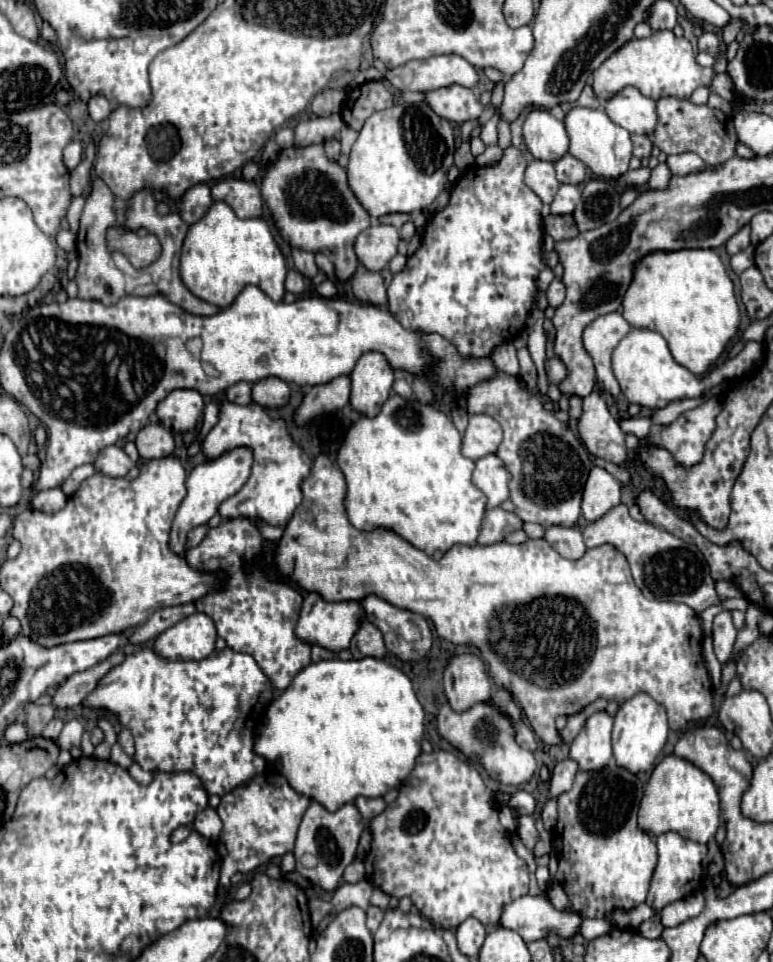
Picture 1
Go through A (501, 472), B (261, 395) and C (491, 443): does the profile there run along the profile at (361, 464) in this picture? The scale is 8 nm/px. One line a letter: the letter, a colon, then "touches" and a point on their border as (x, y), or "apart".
A: touches (477, 486)
B: apart
C: touches (463, 453)

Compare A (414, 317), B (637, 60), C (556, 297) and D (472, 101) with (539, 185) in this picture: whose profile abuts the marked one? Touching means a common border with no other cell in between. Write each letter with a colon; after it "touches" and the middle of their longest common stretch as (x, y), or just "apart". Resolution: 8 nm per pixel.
A: touches (529, 186)
B: apart
C: apart
D: apart

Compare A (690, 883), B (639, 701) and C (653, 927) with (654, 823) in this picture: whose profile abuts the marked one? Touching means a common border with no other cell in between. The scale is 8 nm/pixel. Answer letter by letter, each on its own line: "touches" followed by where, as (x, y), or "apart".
A: touches (682, 836)
B: touches (654, 764)
C: apart

